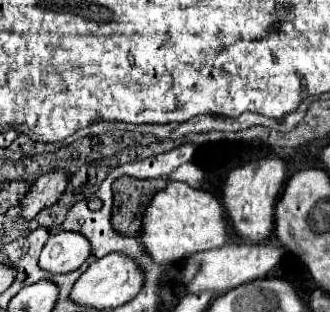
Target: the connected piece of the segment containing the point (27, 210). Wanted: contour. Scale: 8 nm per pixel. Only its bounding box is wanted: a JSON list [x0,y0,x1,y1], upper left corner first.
[20,170,68,220]

